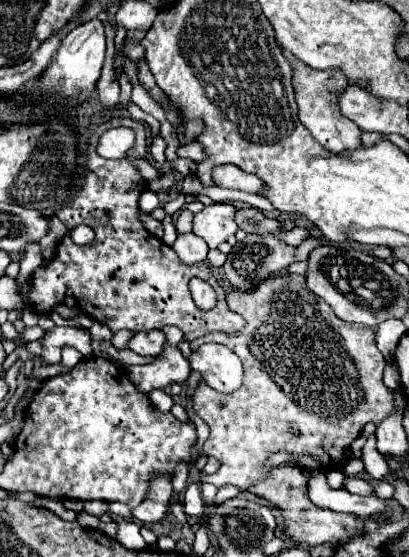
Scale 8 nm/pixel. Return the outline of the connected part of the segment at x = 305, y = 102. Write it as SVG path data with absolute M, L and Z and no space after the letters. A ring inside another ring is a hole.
M294 60L292 84L294 84L296 104L298 104L298 118L300 122L310 130L310 134L332 154L342 154L346 150L358 148L360 142L360 130L352 120L342 116L338 108L340 94L348 88L348 80L338 70L314 70L300 60Z

